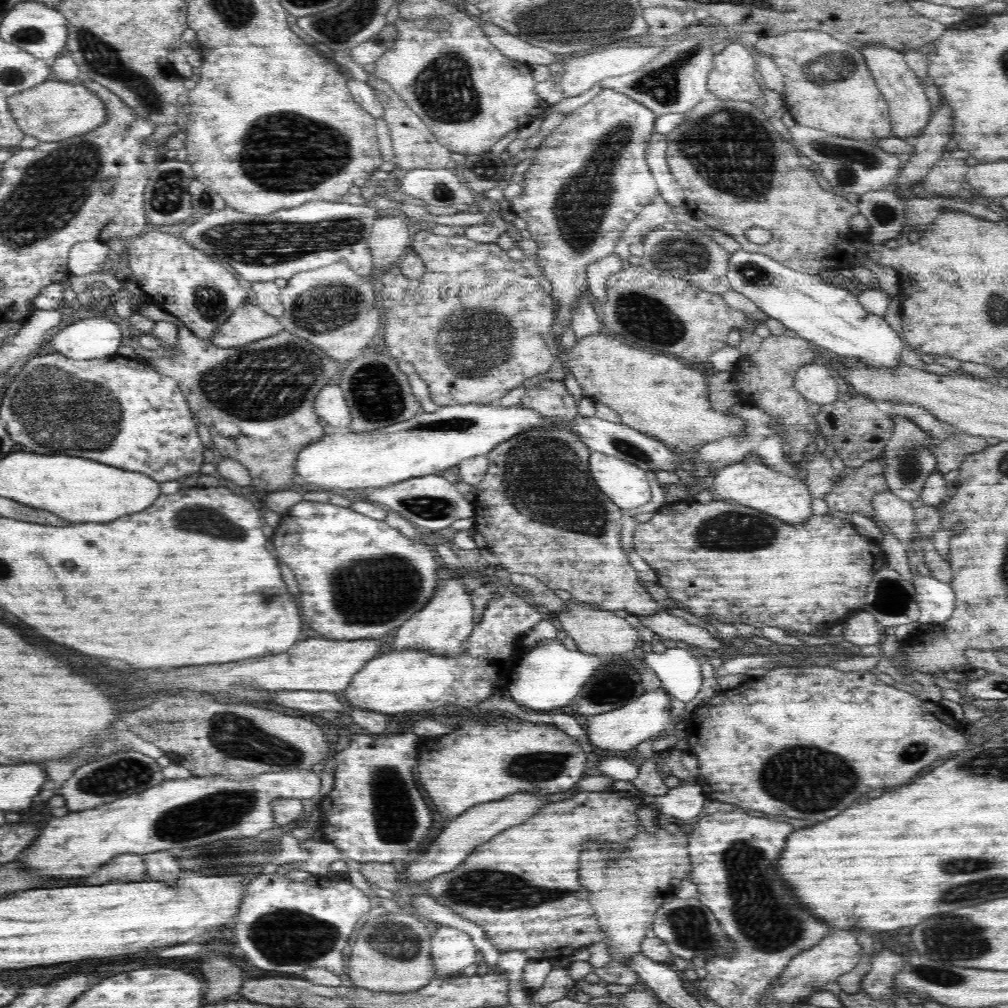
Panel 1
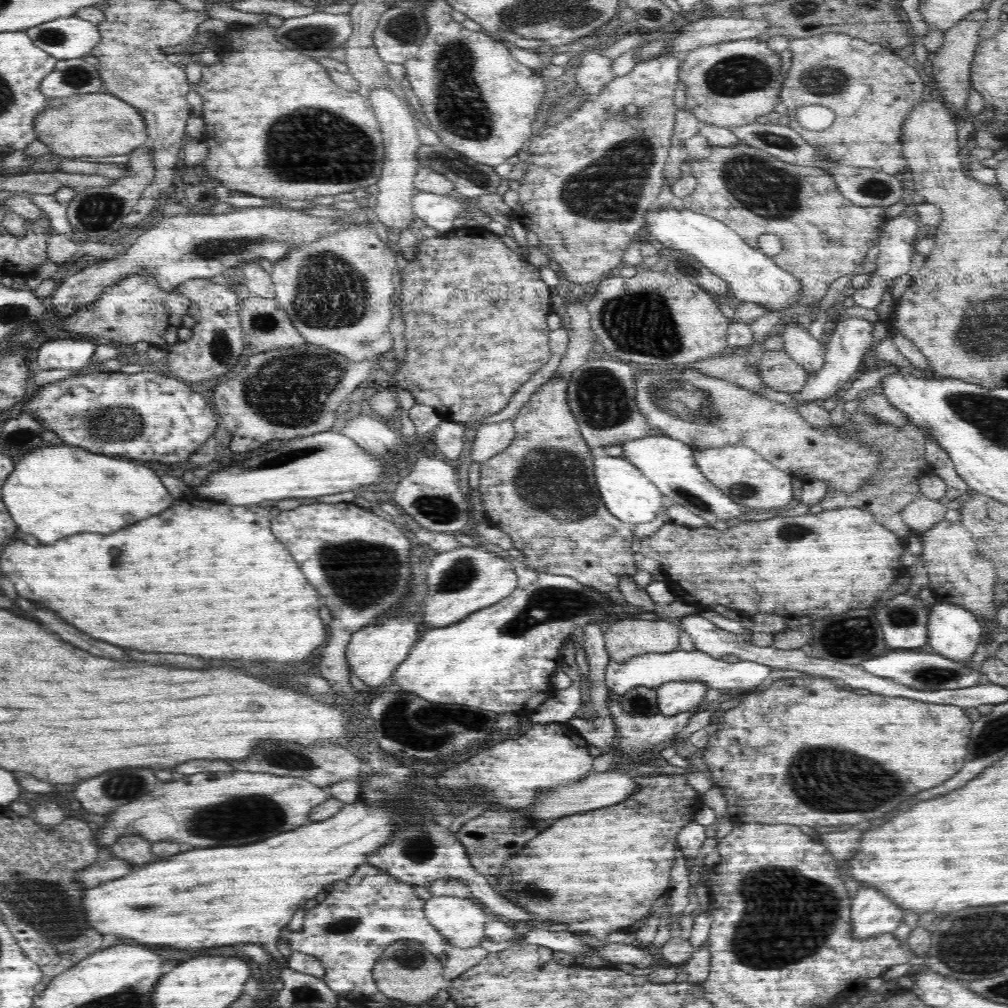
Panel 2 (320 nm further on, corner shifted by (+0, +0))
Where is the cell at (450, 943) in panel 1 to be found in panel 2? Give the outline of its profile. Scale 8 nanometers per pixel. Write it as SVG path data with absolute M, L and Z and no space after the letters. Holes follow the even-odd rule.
M432 896L425 901L424 914L440 935L458 948L478 946L484 940L484 924L491 918L489 912L477 900L457 896Z

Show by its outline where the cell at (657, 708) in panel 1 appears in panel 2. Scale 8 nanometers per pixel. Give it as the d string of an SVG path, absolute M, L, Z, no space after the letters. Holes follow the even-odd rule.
M671 680L656 687L660 715L676 716L696 709L705 700L708 685L698 680Z

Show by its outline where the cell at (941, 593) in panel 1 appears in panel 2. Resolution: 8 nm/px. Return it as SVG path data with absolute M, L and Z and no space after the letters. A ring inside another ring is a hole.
M937 601L928 614L928 649L956 662L972 665L970 658L976 654L980 644L982 626L978 619L967 609L947 601Z

